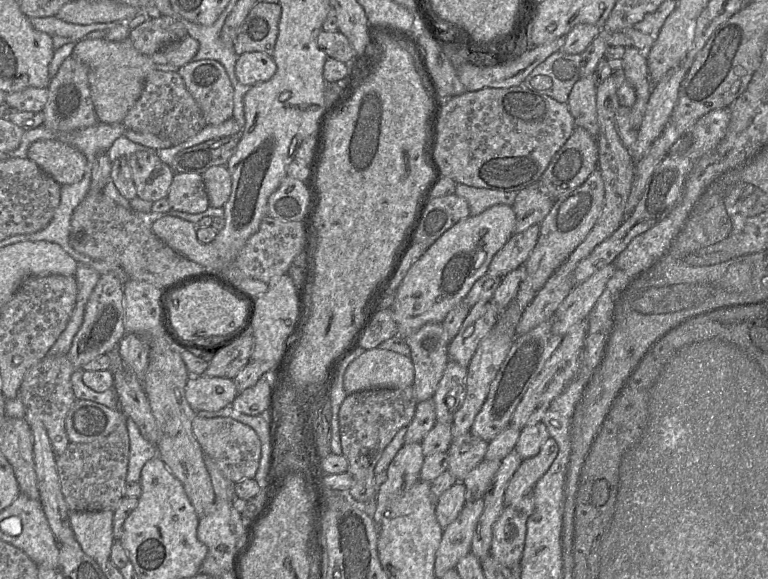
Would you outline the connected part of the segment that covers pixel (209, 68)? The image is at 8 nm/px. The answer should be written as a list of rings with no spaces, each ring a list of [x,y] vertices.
[[[211,59],[190,61],[179,67],[178,73],[199,105],[207,125],[218,125],[233,117],[234,89],[221,63]]]

